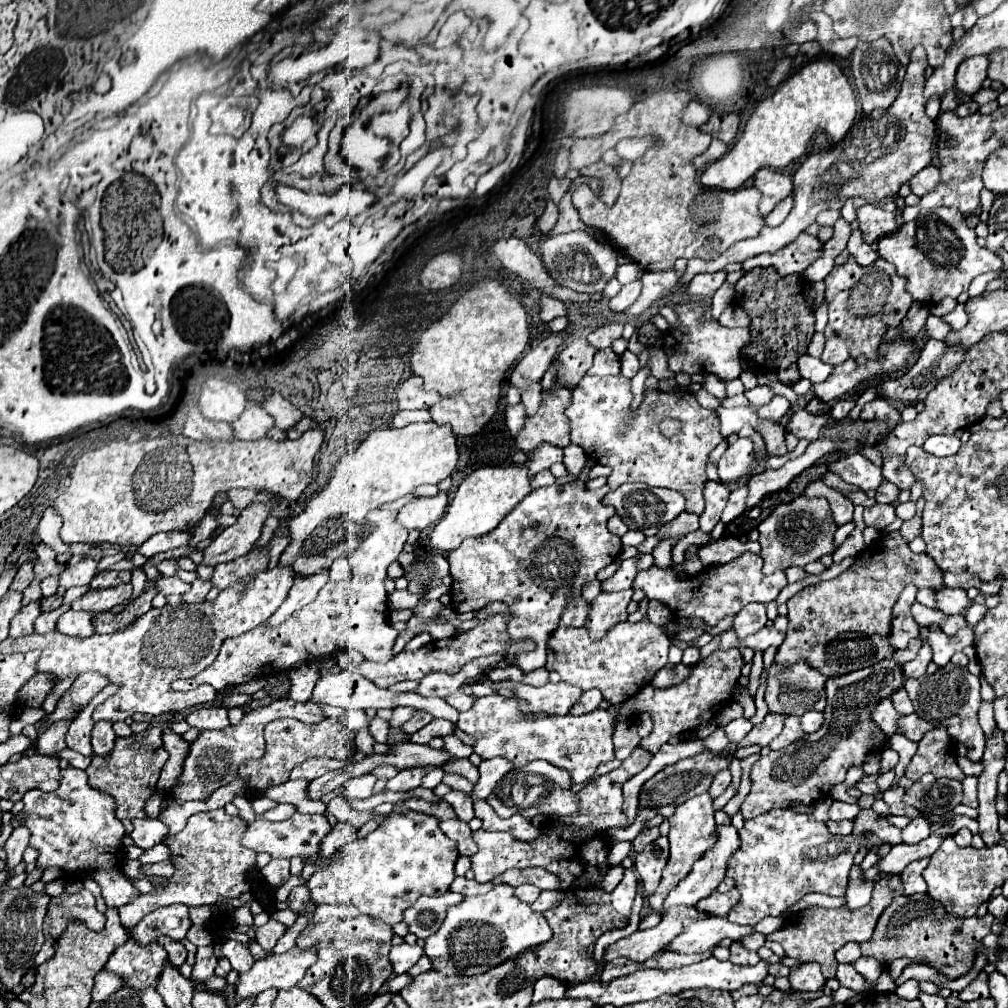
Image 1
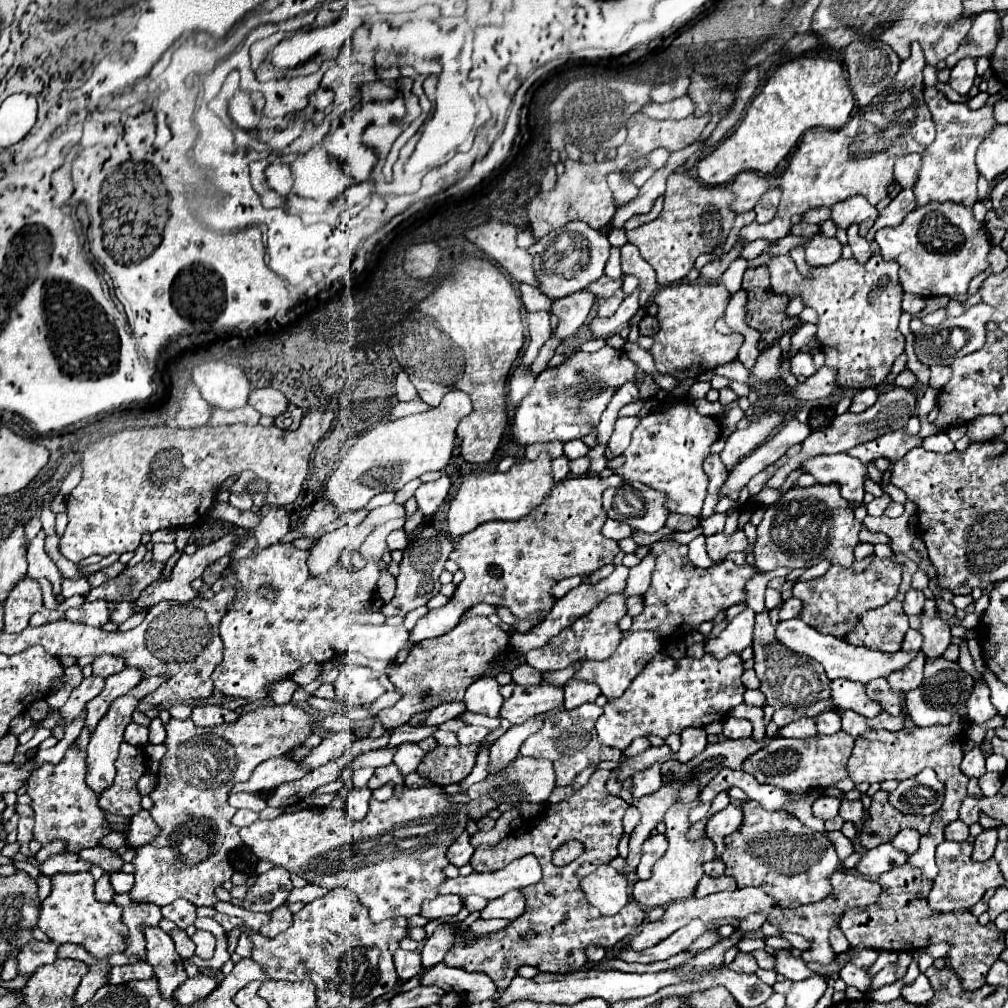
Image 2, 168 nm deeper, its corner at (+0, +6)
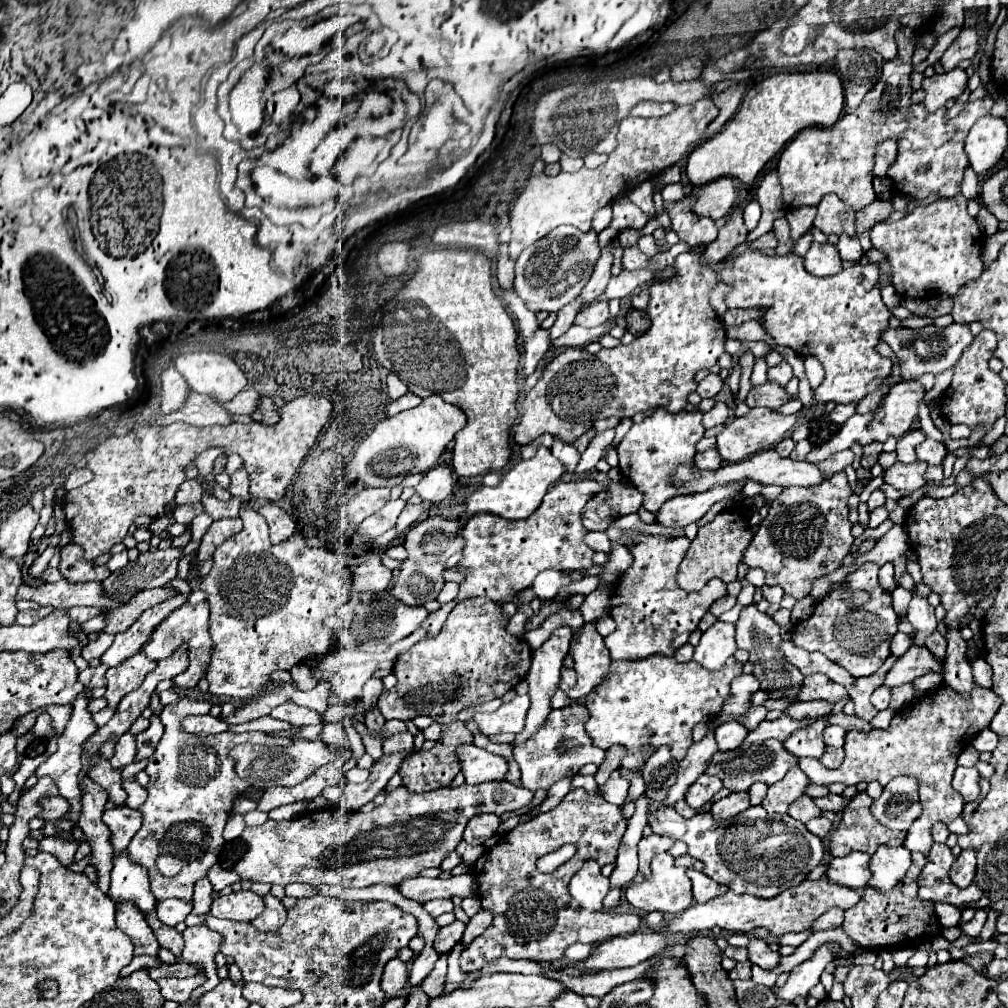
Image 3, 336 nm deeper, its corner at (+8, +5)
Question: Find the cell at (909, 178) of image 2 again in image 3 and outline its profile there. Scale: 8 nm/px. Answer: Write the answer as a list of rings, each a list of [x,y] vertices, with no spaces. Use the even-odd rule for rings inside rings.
[[[883,140],[877,144],[875,148],[875,166],[873,166],[873,174],[875,176],[885,176],[887,168],[891,166],[891,162],[895,162],[897,156],[897,142],[895,140]]]

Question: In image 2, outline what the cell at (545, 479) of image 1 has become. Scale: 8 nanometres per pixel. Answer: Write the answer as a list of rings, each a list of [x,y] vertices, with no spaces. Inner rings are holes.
[[[565,455],[559,457],[559,459],[553,459],[551,475],[553,475],[555,481],[561,481],[561,479],[565,479],[569,475],[569,459]]]

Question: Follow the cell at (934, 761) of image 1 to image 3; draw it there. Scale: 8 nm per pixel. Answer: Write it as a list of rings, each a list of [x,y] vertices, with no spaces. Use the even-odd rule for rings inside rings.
[[[943,684],[939,690],[925,694],[923,698],[915,698],[907,706],[901,708],[891,720],[891,726],[885,730],[871,730],[859,732],[851,730],[845,740],[845,760],[841,768],[827,770],[815,758],[801,758],[799,766],[805,776],[813,784],[833,784],[843,782],[845,786],[855,786],[859,782],[873,782],[877,780],[881,786],[887,786],[895,776],[913,776],[919,780],[919,802],[921,814],[907,830],[905,848],[917,850],[927,856],[933,846],[931,840],[931,826],[939,820],[951,822],[963,812],[963,798],[953,790],[951,780],[957,768],[957,758],[965,750],[965,742],[971,742],[973,736],[987,728],[999,710],[1001,700],[995,696],[993,690],[981,688],[975,684],[969,698],[963,698],[951,686]]]

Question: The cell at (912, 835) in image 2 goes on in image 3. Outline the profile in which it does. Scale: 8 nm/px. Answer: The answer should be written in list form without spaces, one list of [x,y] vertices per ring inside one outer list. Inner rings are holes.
[[[903,846],[879,848],[879,852],[875,852],[869,860],[871,878],[867,882],[867,888],[875,888],[879,892],[891,890],[905,876],[909,864],[911,864],[911,854],[907,848]]]

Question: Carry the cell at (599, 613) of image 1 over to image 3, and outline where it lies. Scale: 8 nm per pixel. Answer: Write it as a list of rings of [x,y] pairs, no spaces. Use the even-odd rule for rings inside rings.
[[[589,622],[579,632],[577,640],[571,644],[571,654],[575,660],[575,672],[577,672],[577,686],[567,692],[571,700],[585,698],[603,676],[609,672],[609,652],[603,644],[603,636],[595,630],[595,624]]]

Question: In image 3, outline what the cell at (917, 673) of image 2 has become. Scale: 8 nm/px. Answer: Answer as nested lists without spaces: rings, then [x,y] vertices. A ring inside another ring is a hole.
[[[879,686],[873,694],[871,694],[871,704],[879,710],[885,710],[887,704],[889,704],[889,698],[891,698],[891,690],[887,686]]]

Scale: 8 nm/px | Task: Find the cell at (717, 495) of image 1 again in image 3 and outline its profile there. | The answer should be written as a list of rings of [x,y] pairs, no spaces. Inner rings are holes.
[[[707,448],[707,450],[695,454],[695,464],[699,464],[699,468],[703,468],[703,470],[713,470],[713,468],[721,468],[723,460],[721,460],[717,448]]]

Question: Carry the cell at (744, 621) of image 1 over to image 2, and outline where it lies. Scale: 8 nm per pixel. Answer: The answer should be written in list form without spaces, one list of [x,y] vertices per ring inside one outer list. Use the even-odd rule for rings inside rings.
[[[745,607],[721,633],[719,637],[705,643],[705,651],[723,659],[729,653],[741,653],[745,647],[753,645],[753,625],[755,611]]]

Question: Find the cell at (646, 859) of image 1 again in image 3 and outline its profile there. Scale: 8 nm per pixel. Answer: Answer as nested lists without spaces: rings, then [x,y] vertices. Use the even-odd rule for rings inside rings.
[[[657,834],[641,838],[641,842],[639,842],[639,870],[649,878],[649,866],[651,866],[653,856],[659,852],[667,852],[673,844],[675,844],[675,840],[671,840],[667,836],[657,836]]]

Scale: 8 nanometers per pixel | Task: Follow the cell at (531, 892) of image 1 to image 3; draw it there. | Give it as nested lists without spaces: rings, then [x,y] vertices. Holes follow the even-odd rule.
[[[479,912],[479,914],[475,914],[471,920],[469,920],[469,924],[467,924],[467,930],[465,930],[465,934],[463,934],[463,938],[461,938],[461,944],[463,944],[463,948],[465,946],[469,946],[471,944],[471,940],[475,940],[479,934],[483,934],[485,932],[485,928],[491,924],[491,912]]]

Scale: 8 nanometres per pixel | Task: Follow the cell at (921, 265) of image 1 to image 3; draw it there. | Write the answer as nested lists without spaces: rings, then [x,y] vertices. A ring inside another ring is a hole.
[[[963,194],[915,208],[901,220],[875,224],[871,242],[873,248],[887,254],[893,272],[893,288],[903,298],[933,298],[937,294],[953,296],[963,284],[979,278],[983,272],[981,250],[985,234],[979,230],[977,220],[967,214],[967,198]]]

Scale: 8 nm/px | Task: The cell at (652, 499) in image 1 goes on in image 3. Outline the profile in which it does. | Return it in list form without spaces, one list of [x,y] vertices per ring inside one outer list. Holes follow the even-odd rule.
[[[597,474],[595,480],[605,488],[595,492],[583,508],[583,526],[589,532],[603,532],[609,528],[611,516],[625,516],[641,508],[643,494],[637,488],[613,482],[607,474]]]

